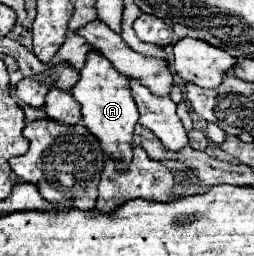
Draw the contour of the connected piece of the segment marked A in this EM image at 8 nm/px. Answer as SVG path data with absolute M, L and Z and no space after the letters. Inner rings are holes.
M90 50L84 68L80 70L80 80L70 92L82 106L84 126L100 140L104 152L116 160L132 160L132 132L138 122L138 108L132 98L130 78L120 74L98 50Z

